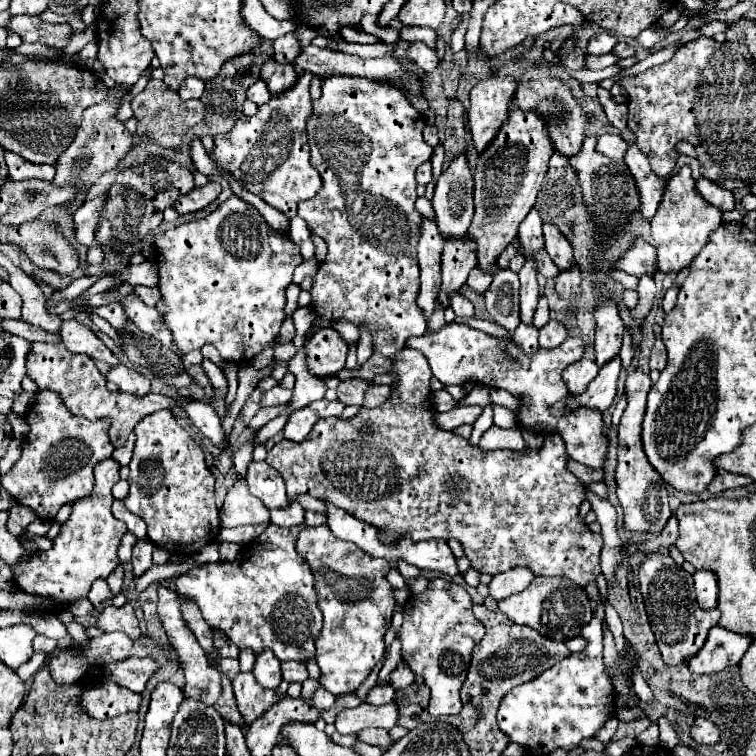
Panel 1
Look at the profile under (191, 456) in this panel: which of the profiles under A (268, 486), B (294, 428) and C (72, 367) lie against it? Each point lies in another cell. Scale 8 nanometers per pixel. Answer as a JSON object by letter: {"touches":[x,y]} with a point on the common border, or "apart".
{"A":"apart","B":"apart","C":{"touches":[149,414]}}

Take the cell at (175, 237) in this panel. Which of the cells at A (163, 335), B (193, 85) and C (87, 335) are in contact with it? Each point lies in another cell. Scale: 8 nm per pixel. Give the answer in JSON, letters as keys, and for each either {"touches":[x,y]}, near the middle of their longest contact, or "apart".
{"A":{"touches":[169,331]},"B":"apart","C":"apart"}

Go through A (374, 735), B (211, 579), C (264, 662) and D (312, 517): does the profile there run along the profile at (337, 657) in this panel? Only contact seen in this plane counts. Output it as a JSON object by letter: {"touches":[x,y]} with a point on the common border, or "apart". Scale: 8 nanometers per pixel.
{"A":"apart","B":{"touches":[314,590]},"C":"apart","D":{"touches":[315,526]}}

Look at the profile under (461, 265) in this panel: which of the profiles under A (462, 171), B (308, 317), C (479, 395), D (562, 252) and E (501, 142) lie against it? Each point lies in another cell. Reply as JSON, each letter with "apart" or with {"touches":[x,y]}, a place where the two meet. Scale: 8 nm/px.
{"A":{"touches":[453,238]},"B":"apart","C":"apart","D":"apart","E":{"touches":[475,249]}}

